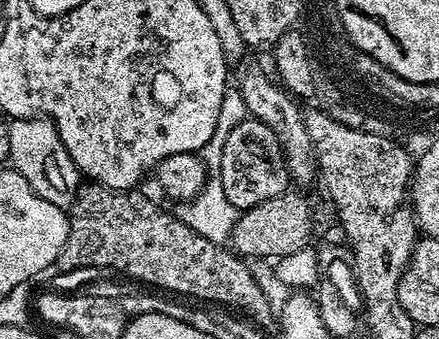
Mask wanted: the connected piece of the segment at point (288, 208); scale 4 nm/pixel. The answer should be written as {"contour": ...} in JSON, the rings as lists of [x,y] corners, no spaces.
{"contour":[[[294,190],[282,192],[277,198],[269,198],[257,206],[246,209],[240,215],[239,221],[235,223],[235,229],[231,231],[229,241],[230,247],[244,258],[252,258],[251,256],[259,256],[255,258],[271,258],[267,256],[280,258],[285,255],[291,255],[294,251],[306,248],[311,243],[311,204],[301,193],[294,192]]]}

